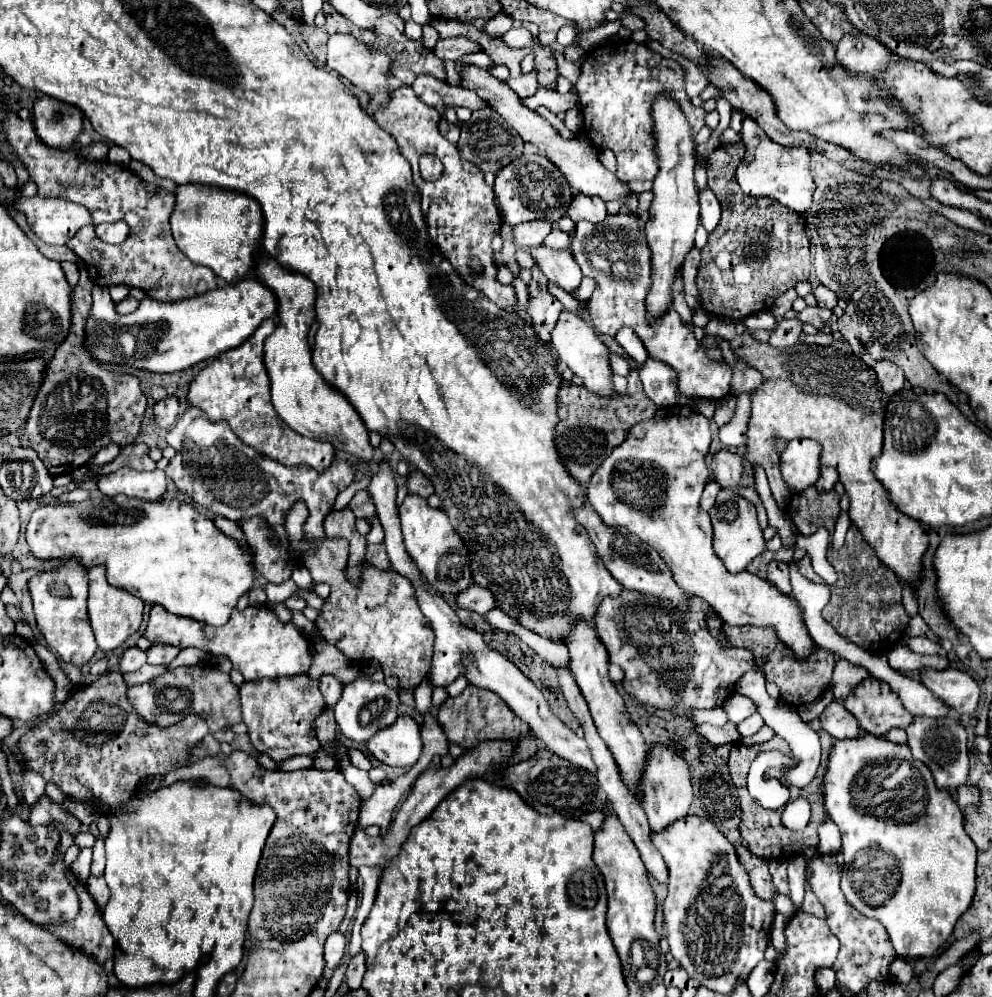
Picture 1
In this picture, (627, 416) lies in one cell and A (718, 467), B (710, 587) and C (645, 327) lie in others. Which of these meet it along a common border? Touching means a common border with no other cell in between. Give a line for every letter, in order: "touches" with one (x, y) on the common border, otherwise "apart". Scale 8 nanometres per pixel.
A: apart
B: touches (620, 444)
C: apart

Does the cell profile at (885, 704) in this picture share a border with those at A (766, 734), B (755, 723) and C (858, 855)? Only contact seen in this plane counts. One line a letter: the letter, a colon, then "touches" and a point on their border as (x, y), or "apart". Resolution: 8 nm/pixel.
A: apart
B: apart
C: touches (874, 734)

